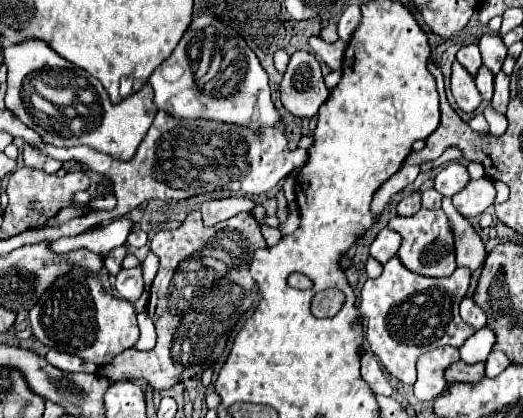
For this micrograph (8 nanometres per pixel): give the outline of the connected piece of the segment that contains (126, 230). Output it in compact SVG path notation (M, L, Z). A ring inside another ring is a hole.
M122 216L122 218L116 218L98 230L92 230L92 232L74 236L74 238L60 238L52 244L52 248L56 252L68 252L74 248L90 248L92 252L106 256L112 248L118 248L126 242L132 228L134 228L134 220Z

